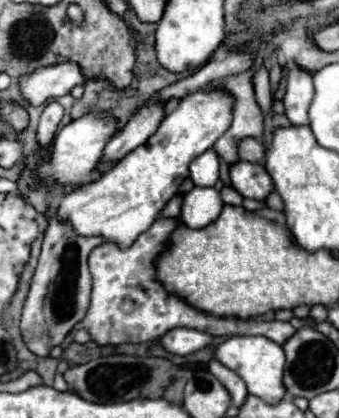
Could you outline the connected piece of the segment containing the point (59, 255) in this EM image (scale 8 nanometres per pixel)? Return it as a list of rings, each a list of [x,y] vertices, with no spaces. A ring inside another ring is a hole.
[[[46,210],[46,232],[38,268],[32,278],[32,286],[22,310],[22,338],[26,346],[40,358],[46,358],[54,346],[60,346],[66,334],[84,318],[90,302],[90,272],[88,272],[88,254],[92,248],[104,242],[104,236],[84,238],[78,236],[68,224],[68,220],[58,220],[58,210]]]

